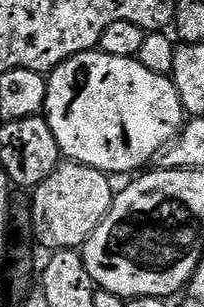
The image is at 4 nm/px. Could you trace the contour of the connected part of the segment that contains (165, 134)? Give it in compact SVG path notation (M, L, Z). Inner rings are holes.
M100 51L77 53L52 70L47 80L49 94L44 112L62 154L70 161L95 167L101 173L136 174L144 170L168 141L177 138L187 121L181 97L172 80L155 71L147 71L141 61L131 57L116 57Z

